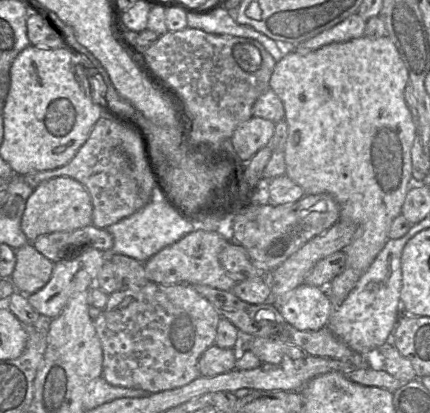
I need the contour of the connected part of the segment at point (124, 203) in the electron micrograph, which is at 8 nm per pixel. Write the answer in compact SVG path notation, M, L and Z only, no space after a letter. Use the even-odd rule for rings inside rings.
M102 114L86 141L68 163L55 169L26 174L23 180L31 188L56 177L70 177L78 181L86 188L91 199L91 224L97 228L107 228L132 215L151 199L151 196L146 196L136 183L131 164L121 146L120 132L121 126Z

